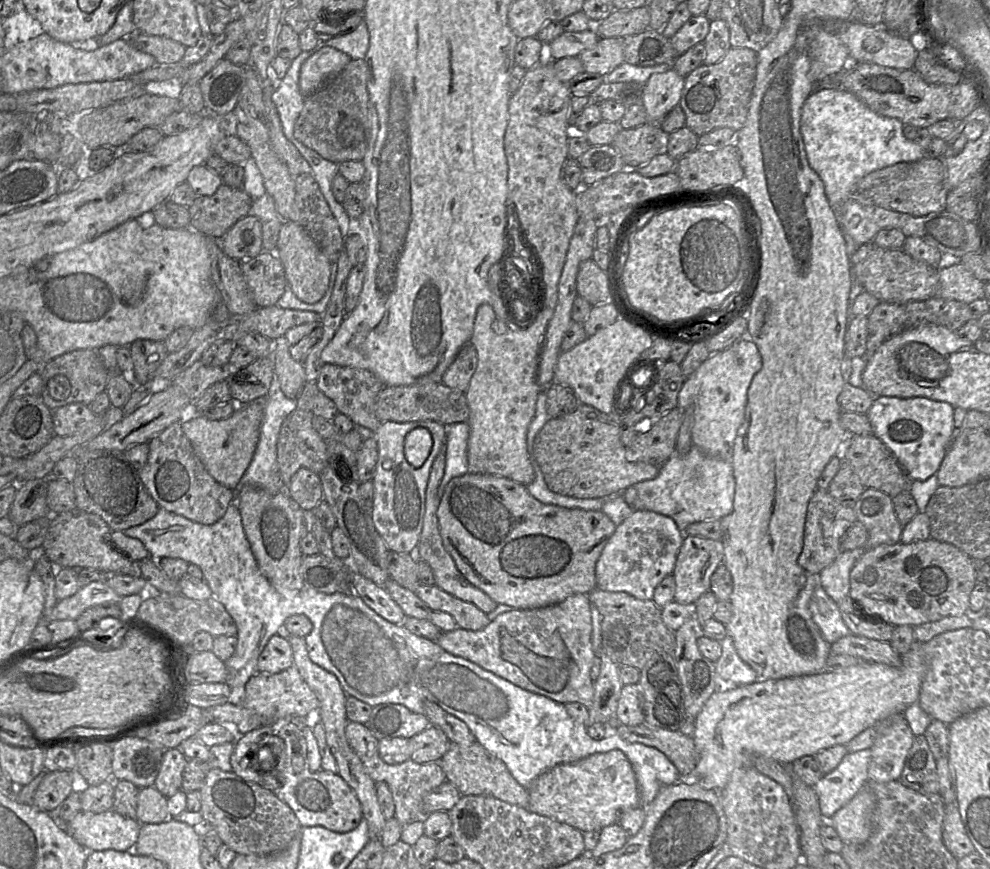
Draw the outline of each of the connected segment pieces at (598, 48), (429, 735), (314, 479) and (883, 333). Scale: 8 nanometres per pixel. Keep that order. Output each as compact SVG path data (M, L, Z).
M600 38L597 44L583 51L578 57L584 72L604 76L624 62L623 38Z
M431 725L410 740L411 760L416 763L439 762L451 745L446 734Z
M300 468L291 479L289 496L303 510L312 511L323 500L323 487L318 474Z
M940 297L905 304L880 302L868 316L868 338L863 357L870 358L885 341L917 326L934 324L955 332L972 318L973 314L966 303Z

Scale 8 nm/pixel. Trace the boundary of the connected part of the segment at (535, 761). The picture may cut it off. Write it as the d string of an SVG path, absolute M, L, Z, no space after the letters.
M233 501L225 515L212 525L196 523L159 508L152 519L128 528L123 533L130 538L140 540L151 559L179 558L201 569L203 579L210 587L213 597L223 604L237 627L236 650L224 662L228 671L225 683L231 689L232 699L241 697L248 680L259 673L258 658L269 639L283 632L284 622L289 616L302 614L307 616L313 625L311 633L304 638L310 659L333 673L347 696L355 697L372 707L388 703L402 704L418 714L424 714L425 701L437 704L447 713L462 720L475 736L476 742L501 759L512 776L526 789L530 788L538 776L556 765L573 763L592 754L611 750L622 751L632 764L639 788L640 806L651 803L663 786L681 780L675 765L658 749L642 743L628 742L615 732L609 732L603 739L591 738L587 733L586 725L574 721L567 713L564 704L527 691L465 658L446 652L436 642L413 634L401 624L393 624L385 620L354 592L324 594L306 589L277 590L261 572L253 555L236 501Z

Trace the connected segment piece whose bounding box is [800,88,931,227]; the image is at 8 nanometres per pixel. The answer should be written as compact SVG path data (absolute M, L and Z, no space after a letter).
M825 88L814 90L805 100L800 117L800 133L809 166L821 178L825 194L841 227L841 205L851 196L854 185L865 175L901 162L931 157L903 135L904 124L870 110L854 94Z

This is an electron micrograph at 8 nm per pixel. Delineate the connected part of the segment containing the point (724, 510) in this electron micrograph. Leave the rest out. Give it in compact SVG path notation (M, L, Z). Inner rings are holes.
M692 445L690 450L692 453L687 456L684 459L678 459L675 461L670 461L673 458L670 458L669 461L666 461L663 467L661 468L660 472L658 475L652 479L652 480L647 480L643 482L639 482L631 487L634 487L638 493L638 499L636 500L634 504L634 510L639 510L639 511L653 511L660 513L662 515L668 516L674 520L674 522L677 524L679 530L685 534L686 528L695 522L703 522L703 521L720 521L721 518L729 515L733 511L733 503L734 503L734 496L735 496L735 478L733 475L733 468L732 464L730 462L730 459L723 459L723 458L715 458L707 454L702 454L699 452L696 452L694 446Z

